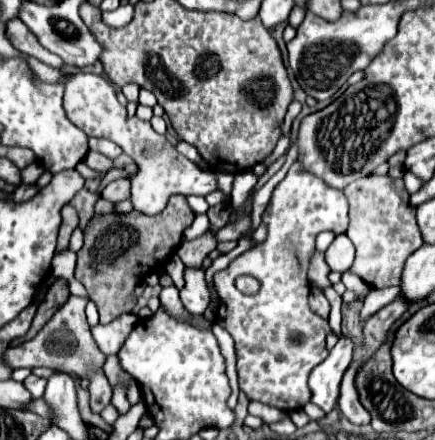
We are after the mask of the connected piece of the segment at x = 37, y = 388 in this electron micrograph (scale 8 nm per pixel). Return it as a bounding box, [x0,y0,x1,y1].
[23,375,47,399]

